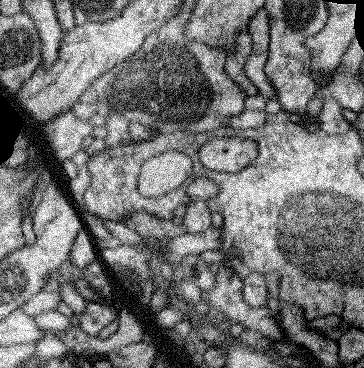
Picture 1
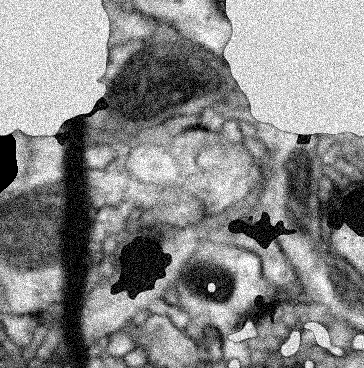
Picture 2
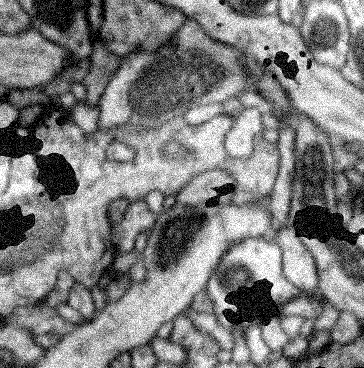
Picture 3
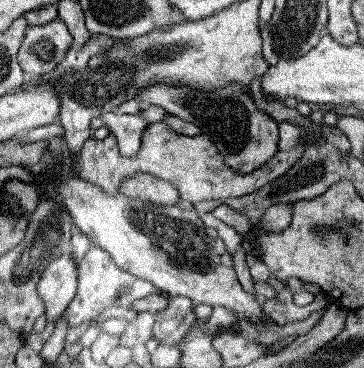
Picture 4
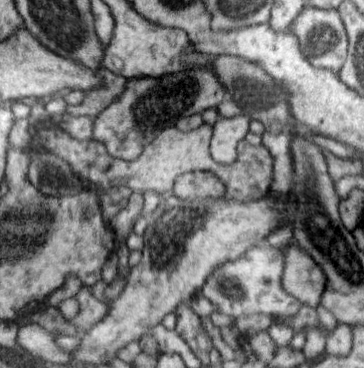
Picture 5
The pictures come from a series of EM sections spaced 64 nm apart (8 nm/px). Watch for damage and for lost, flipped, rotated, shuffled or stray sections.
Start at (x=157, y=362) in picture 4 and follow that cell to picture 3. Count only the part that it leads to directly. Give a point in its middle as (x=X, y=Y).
(x=173, y=353)

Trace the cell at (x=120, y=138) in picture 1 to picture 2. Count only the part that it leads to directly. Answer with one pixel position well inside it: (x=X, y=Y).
(x=211, y=121)

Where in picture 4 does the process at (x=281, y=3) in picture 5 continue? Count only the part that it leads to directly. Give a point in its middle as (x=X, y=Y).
(x=70, y=13)

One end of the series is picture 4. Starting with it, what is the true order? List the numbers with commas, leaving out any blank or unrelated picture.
4, 5, 3, 2, 1

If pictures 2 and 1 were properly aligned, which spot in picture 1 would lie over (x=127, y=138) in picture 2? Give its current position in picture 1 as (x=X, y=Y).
(x=195, y=145)

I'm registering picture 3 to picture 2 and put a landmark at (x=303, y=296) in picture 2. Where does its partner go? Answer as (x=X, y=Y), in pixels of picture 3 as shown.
(x=319, y=288)

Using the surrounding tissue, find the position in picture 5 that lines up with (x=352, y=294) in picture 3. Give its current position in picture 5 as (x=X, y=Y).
(x=353, y=304)

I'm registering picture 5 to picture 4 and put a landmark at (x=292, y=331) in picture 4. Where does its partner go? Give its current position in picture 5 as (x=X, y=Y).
(x=78, y=342)

